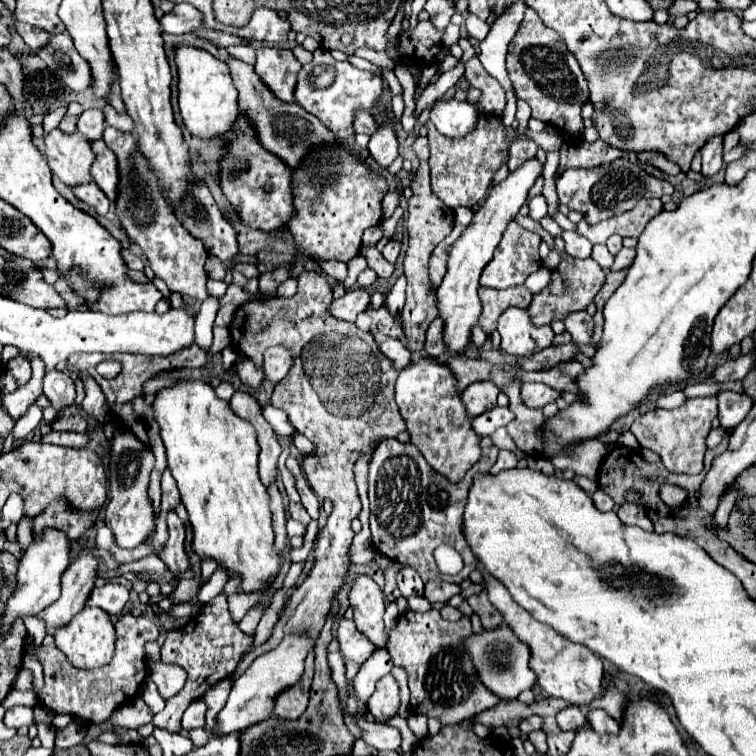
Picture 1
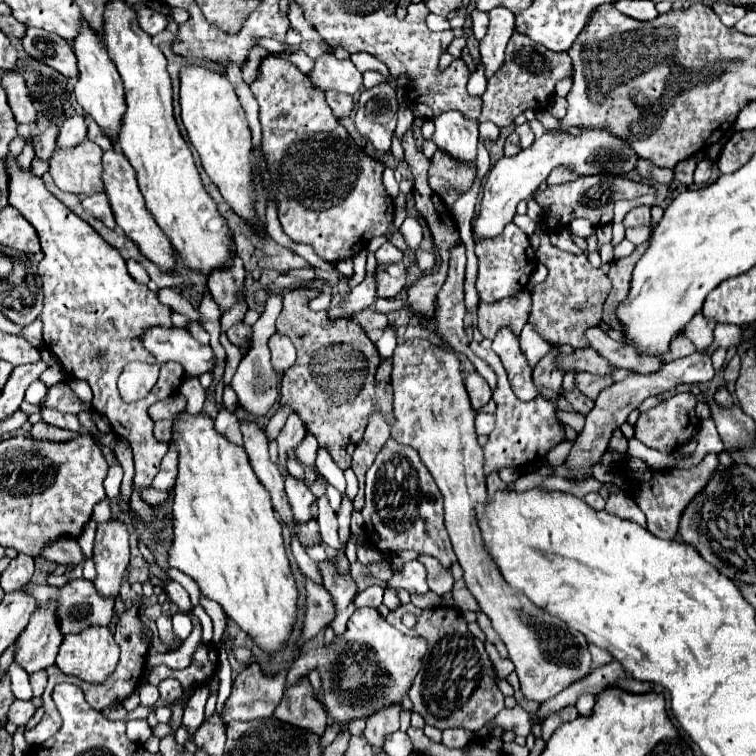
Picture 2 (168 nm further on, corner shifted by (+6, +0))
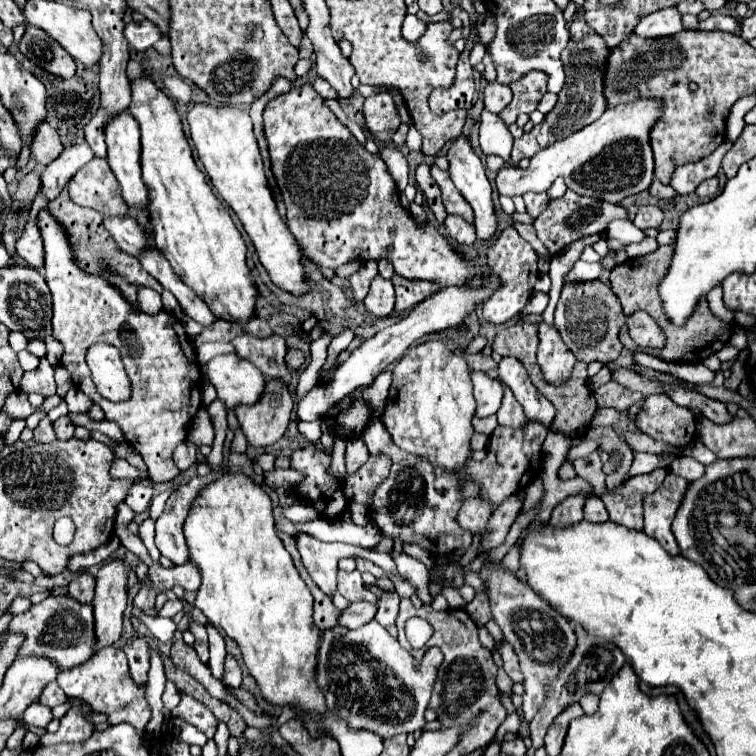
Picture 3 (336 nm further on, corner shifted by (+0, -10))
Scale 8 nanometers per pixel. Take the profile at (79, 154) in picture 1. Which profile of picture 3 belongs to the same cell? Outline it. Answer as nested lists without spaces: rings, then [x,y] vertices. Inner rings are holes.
[[[94,156],[84,168],[68,182],[70,200],[98,210],[106,216],[126,216],[128,206],[120,200],[116,176],[112,174],[106,158]]]

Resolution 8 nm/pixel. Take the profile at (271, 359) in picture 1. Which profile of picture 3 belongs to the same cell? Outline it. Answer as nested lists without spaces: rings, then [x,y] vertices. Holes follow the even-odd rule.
[[[290,348],[290,350],[286,352],[286,364],[288,364],[290,370],[298,370],[298,368],[302,368],[304,362],[306,362],[304,352],[300,352],[300,350],[296,350],[296,348]]]

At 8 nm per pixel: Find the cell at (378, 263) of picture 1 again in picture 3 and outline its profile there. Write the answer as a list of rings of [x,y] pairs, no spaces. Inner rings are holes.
[[[392,276],[392,284],[396,288],[396,306],[398,314],[414,308],[418,302],[428,298],[430,294],[438,292],[440,286],[436,282],[424,282],[424,280],[404,280],[402,276]]]

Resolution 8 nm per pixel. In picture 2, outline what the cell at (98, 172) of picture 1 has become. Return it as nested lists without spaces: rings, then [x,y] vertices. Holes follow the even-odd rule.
[[[108,150],[108,152],[104,152],[102,164],[104,164],[104,186],[106,186],[106,194],[110,198],[114,216],[116,216],[116,224],[138,246],[138,250],[142,252],[144,258],[148,258],[152,264],[156,264],[162,272],[168,272],[168,274],[176,272],[178,258],[174,256],[170,240],[162,234],[162,230],[158,228],[158,224],[154,222],[154,218],[150,216],[150,212],[144,206],[144,198],[136,184],[136,174],[134,174],[134,168],[130,166],[130,162],[118,150]]]

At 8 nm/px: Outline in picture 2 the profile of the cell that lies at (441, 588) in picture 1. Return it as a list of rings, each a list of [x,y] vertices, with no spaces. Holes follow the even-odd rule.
[[[406,562],[402,568],[394,568],[392,578],[387,581],[387,588],[404,588],[410,594],[426,594],[430,588],[426,584],[426,568],[418,562]]]

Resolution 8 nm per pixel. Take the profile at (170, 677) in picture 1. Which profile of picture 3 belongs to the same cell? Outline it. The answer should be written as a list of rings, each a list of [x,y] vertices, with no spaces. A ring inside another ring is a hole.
[[[180,694],[180,704],[172,710],[172,716],[178,716],[186,722],[190,722],[192,726],[196,726],[200,732],[204,732],[208,738],[214,736],[216,732],[216,718],[214,714],[196,698],[192,698],[190,694]]]

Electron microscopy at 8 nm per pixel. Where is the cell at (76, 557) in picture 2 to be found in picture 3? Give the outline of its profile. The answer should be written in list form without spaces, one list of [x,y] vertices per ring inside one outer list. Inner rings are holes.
[[[78,572],[68,586],[68,594],[82,604],[90,604],[94,598],[94,578],[88,572]]]

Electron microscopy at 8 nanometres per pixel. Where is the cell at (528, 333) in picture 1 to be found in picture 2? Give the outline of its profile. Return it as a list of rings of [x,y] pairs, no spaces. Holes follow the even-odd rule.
[[[498,330],[492,342],[492,350],[500,356],[514,394],[524,402],[534,400],[538,396],[538,388],[532,382],[532,368],[528,366],[526,356],[520,350],[516,334],[512,334],[510,330]]]

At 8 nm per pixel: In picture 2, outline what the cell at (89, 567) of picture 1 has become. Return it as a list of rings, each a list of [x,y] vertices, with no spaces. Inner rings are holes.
[[[36,610],[30,618],[30,626],[26,626],[16,640],[14,662],[28,674],[46,670],[54,664],[60,644],[62,632],[54,622],[54,610]]]

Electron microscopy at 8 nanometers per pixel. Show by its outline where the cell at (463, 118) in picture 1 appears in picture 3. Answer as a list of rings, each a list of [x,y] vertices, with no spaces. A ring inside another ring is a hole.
[[[458,136],[456,140],[452,140],[452,146],[448,150],[448,162],[450,162],[450,176],[454,186],[460,190],[460,194],[468,200],[468,204],[474,210],[474,226],[476,226],[476,234],[480,240],[488,240],[494,230],[496,230],[496,214],[494,214],[494,206],[492,206],[492,190],[490,190],[490,182],[486,178],[486,170],[482,160],[478,158],[478,154],[474,152],[470,138],[468,136]]]

